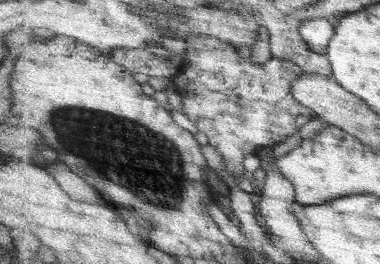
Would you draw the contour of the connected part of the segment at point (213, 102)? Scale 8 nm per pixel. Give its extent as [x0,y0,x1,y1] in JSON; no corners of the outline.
[170,36,320,179]

